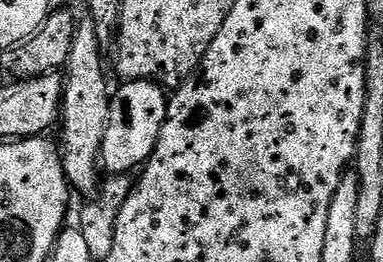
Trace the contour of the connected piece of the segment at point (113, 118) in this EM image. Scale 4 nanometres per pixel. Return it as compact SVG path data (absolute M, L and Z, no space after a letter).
M127 81L120 87L122 89L118 93L116 90L109 102L107 131L103 135L101 148L101 165L109 175L132 174L144 166L155 151L159 131L163 131L163 123L169 110L166 90L154 81Z

